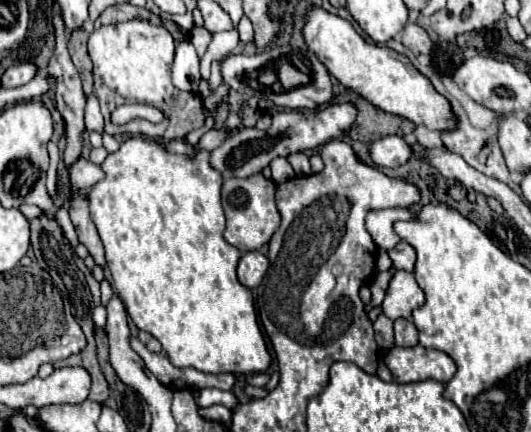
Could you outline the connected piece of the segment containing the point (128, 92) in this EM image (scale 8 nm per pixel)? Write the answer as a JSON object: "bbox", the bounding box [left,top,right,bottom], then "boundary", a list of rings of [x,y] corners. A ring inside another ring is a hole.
{"bbox":[87,18,205,140],"boundary":[[[135,18],[123,24],[103,25],[94,28],[87,46],[93,60],[93,76],[99,78],[107,88],[115,90],[123,98],[165,110],[169,118],[165,140],[183,140],[191,130],[205,124],[201,96],[181,92],[171,84],[173,38],[163,28],[162,23],[155,25],[149,19]]]}

